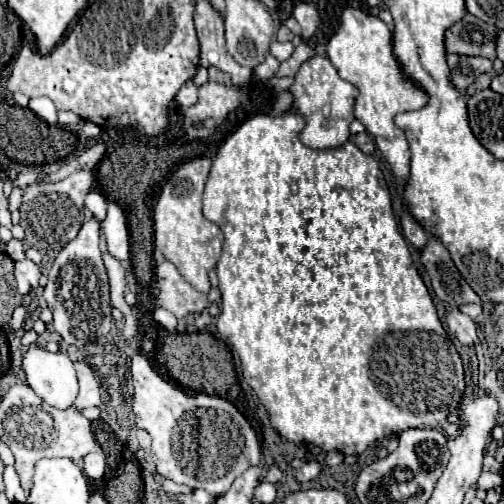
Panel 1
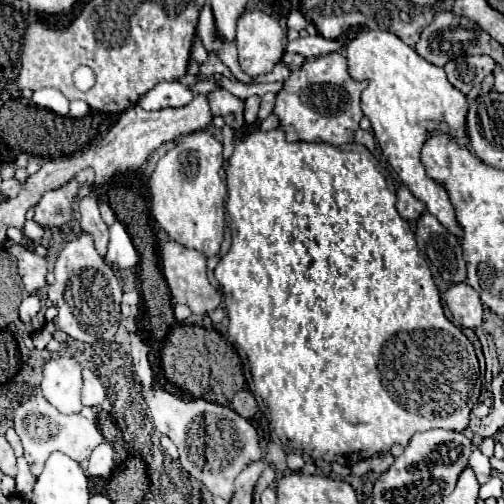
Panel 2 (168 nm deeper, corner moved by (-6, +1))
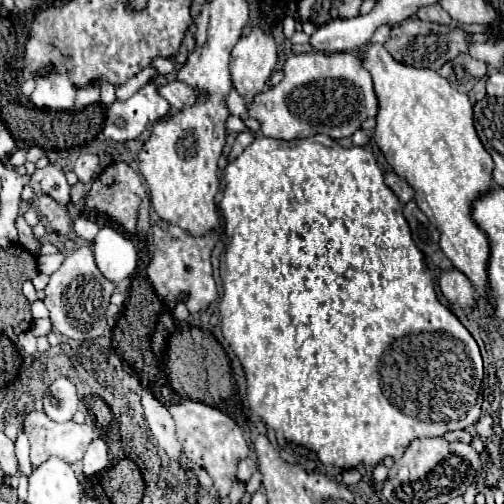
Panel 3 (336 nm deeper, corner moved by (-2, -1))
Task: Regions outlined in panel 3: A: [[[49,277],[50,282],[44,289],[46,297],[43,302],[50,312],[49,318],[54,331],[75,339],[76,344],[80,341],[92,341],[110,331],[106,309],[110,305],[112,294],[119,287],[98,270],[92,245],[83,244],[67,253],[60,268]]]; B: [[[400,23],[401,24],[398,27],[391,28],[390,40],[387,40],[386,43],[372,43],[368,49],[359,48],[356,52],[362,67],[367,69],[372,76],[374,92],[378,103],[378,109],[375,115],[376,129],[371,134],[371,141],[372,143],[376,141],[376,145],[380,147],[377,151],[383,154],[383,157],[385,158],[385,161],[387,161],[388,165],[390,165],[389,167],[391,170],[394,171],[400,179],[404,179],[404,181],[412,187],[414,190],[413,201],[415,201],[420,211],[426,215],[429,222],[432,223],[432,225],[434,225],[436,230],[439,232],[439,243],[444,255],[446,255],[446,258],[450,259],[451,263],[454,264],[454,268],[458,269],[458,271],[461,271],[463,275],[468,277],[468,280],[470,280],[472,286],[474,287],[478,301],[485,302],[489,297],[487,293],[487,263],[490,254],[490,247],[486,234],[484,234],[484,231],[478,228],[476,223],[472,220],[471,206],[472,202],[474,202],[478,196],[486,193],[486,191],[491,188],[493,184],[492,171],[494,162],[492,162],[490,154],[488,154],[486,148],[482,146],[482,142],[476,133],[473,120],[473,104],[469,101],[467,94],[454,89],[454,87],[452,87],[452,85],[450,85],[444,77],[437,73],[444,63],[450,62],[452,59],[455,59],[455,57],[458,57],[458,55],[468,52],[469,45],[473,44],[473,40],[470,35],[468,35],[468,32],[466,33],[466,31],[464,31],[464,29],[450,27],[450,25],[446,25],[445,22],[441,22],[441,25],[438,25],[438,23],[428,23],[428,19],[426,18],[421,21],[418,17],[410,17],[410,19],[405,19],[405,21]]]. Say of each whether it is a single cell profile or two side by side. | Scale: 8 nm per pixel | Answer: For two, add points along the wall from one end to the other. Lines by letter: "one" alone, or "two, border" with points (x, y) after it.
A: one
B: two, border (382, 44), (398, 61), (412, 66), (433, 69), (436, 72)

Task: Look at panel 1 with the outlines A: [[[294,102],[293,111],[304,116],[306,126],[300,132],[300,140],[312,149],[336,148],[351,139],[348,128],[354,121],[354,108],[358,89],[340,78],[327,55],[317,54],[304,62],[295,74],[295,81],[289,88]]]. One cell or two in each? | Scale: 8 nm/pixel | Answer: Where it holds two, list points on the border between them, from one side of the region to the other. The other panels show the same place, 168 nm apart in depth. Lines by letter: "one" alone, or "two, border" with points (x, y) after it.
A: one

